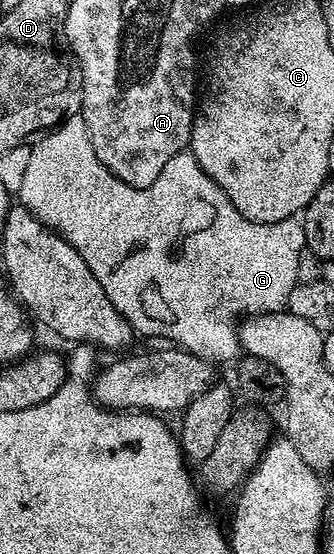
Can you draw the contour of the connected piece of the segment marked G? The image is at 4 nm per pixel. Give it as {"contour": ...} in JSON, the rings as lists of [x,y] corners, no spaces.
{"contour":[[[80,113],[69,115],[60,126],[38,137],[32,146],[33,151],[30,152],[29,159],[25,162],[25,171],[21,174],[20,205],[30,210],[44,226],[48,226],[56,234],[61,235],[63,240],[67,240],[67,244],[71,244],[71,248],[75,248],[75,252],[79,252],[79,256],[83,256],[83,260],[87,260],[87,268],[91,268],[95,280],[99,280],[103,292],[107,292],[107,300],[115,304],[117,311],[129,321],[130,326],[138,335],[150,334],[153,338],[166,338],[169,341],[166,343],[191,352],[200,358],[206,358],[214,364],[229,361],[232,363],[242,353],[239,320],[258,314],[276,314],[286,309],[291,292],[299,281],[297,273],[301,270],[301,254],[306,253],[305,233],[297,218],[288,218],[278,222],[247,220],[247,216],[243,216],[239,208],[231,204],[223,188],[219,188],[219,184],[215,184],[215,180],[211,180],[211,176],[207,176],[203,168],[199,168],[193,154],[185,150],[173,156],[171,160],[167,160],[167,168],[163,168],[163,172],[159,172],[159,176],[149,186],[127,184],[113,175],[95,156],[95,148],[91,144],[85,120]]]}

